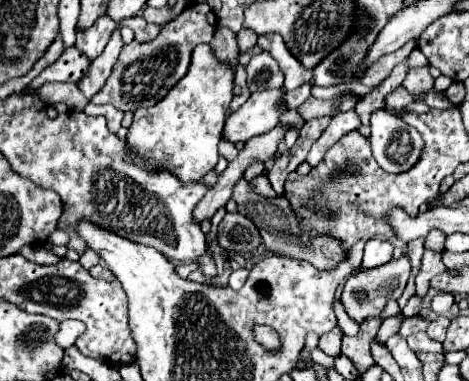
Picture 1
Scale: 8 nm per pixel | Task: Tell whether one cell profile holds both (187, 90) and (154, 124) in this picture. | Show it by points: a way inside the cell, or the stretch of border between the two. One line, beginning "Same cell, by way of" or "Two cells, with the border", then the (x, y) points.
Same cell, by way of (168, 104)

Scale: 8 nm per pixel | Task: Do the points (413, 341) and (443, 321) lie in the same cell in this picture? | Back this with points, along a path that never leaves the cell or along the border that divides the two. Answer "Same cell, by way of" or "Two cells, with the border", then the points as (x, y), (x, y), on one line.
Two cells, with the border (427, 331), (427, 334), (432, 339), (438, 340), (442, 343)

